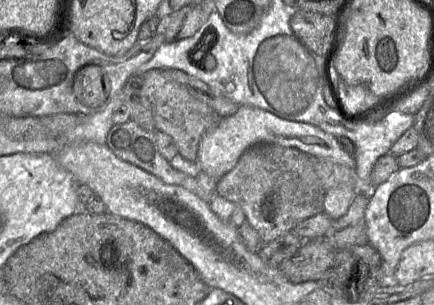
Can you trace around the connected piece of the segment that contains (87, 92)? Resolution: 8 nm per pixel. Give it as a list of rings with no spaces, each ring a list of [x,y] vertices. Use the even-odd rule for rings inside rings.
[[[87,64],[80,68],[72,79],[72,94],[75,100],[95,108],[104,103],[110,92],[110,81],[101,66]]]

